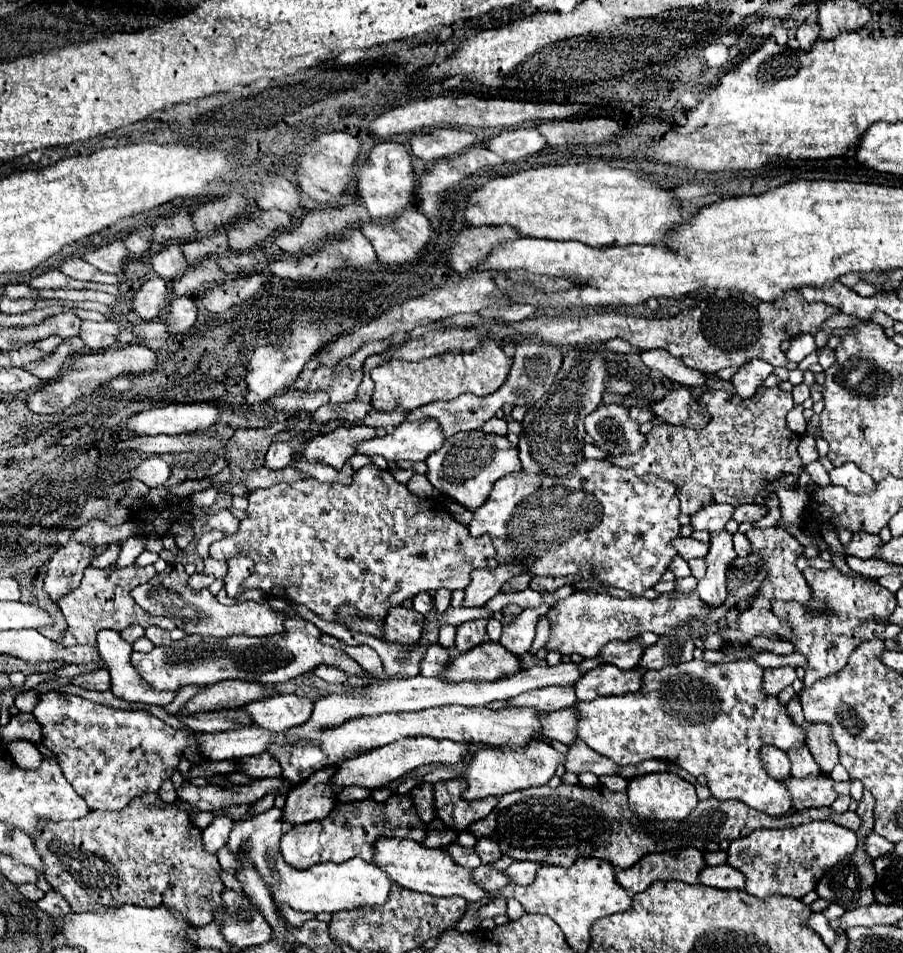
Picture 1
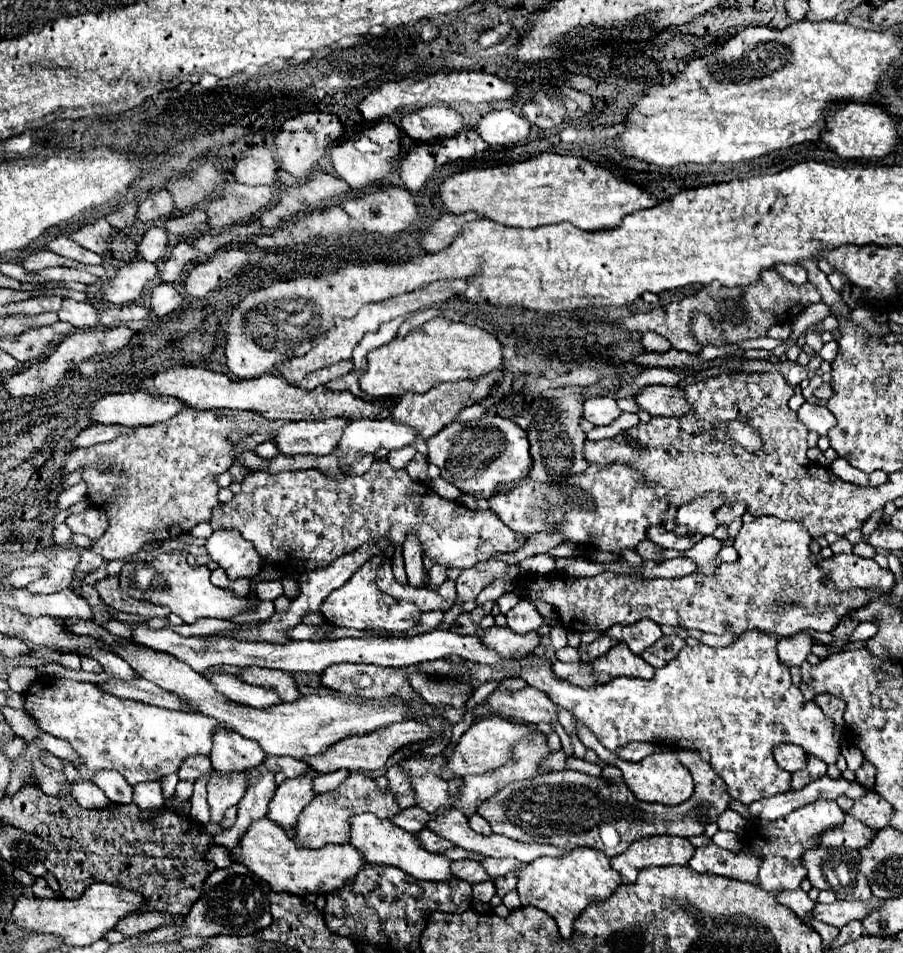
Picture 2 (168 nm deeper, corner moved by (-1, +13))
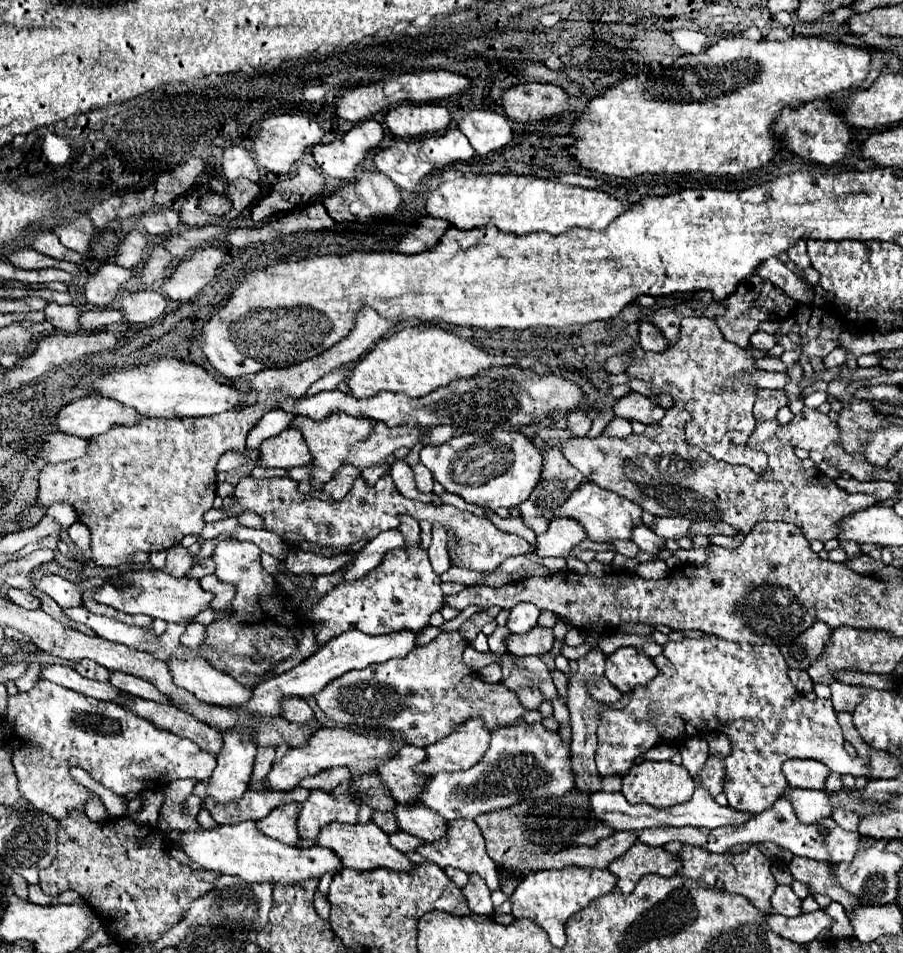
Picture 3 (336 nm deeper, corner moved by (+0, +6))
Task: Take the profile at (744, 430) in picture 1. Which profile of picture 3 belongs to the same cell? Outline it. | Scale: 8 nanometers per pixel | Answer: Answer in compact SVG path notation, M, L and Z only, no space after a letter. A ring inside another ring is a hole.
M757 389L757 401L753 407L753 415L757 415L757 423L759 423L759 431L761 431L761 439L767 441L767 455L771 457L771 467L765 471L765 475L753 475L753 471L749 467L743 465L729 465L725 461L717 461L713 459L709 453L699 451L699 447L693 447L685 441L685 423L687 419L691 419L691 415L683 409L673 405L665 417L655 423L649 425L641 435L629 435L627 439L613 439L613 437L583 437L583 439L563 439L563 441L555 441L563 455L567 457L567 461L571 465L575 465L577 469L581 469L581 473L585 475L587 481L615 491L617 495L641 505L645 511L659 515L659 517L673 517L673 515L681 515L685 519L691 521L723 521L727 525L731 525L735 531L747 535L755 523L759 521L787 521L797 525L807 541L829 541L837 537L837 521L853 511L859 509L867 509L875 503L873 495L863 495L863 493L847 493L843 489L839 489L835 485L833 479L825 477L819 473L819 469L803 469L801 461L795 457L793 445L779 441L773 433L779 429L779 423L775 419L775 413L787 405L787 395L783 389Z

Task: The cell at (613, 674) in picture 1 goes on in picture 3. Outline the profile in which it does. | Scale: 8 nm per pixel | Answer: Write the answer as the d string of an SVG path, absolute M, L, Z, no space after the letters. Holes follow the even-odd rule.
M621 647L615 653L607 655L605 661L605 677L621 691L629 693L633 687L647 685L659 669L653 659L635 647Z

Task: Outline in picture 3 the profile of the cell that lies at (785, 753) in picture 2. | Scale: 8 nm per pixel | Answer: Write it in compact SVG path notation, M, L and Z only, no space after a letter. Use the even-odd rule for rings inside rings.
M791 759L783 765L783 773L791 787L805 787L805 789L823 789L829 777L829 767L809 759Z

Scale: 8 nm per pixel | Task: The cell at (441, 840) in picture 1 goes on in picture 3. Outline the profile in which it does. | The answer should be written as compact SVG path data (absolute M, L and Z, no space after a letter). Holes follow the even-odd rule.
M373 811L371 821L373 821L379 829L383 829L385 833L395 833L395 831L399 831L399 827L397 827L397 823L395 823L395 815L389 813L389 811L387 811L387 813Z

